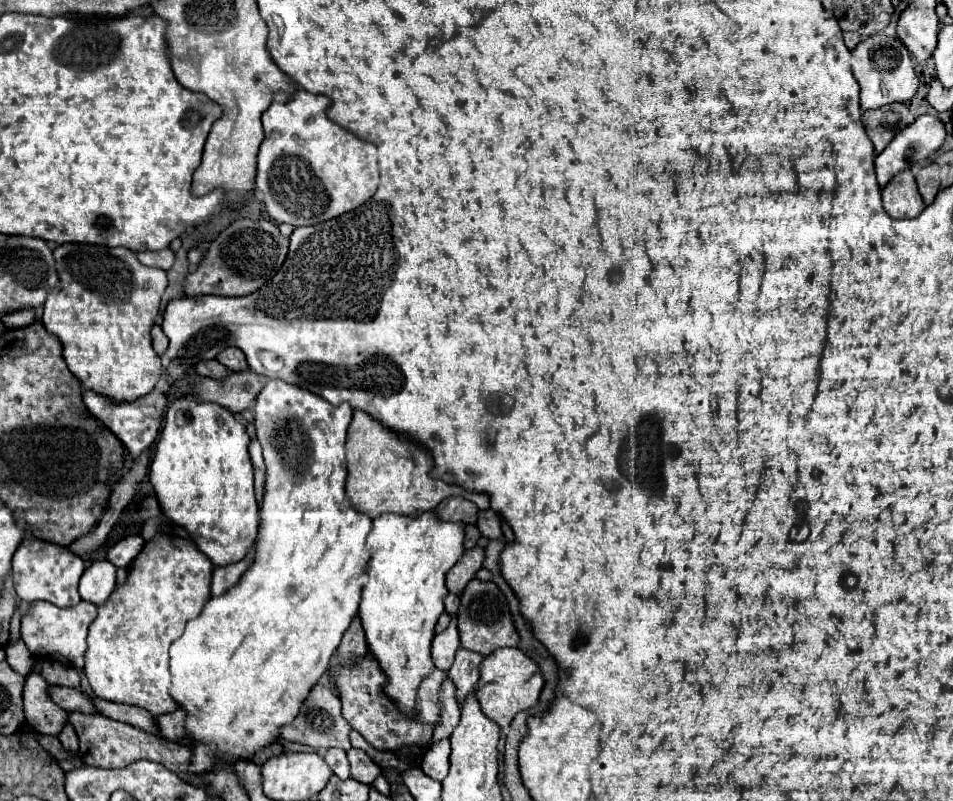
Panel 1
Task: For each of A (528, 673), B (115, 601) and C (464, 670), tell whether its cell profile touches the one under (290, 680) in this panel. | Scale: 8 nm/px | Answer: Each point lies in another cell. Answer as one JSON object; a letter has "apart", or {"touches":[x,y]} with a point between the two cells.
{"A":"apart","B":{"touches":[189,620]},"C":"apart"}

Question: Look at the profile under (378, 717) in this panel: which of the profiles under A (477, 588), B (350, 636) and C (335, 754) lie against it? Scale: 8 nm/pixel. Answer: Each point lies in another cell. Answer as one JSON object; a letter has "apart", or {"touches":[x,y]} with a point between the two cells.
{"A":"apart","B":{"touches":[350,659]},"C":"apart"}

